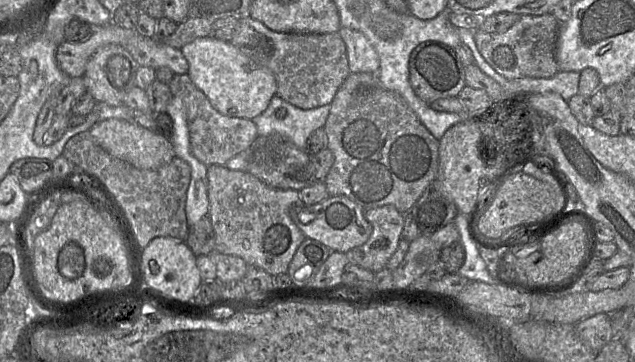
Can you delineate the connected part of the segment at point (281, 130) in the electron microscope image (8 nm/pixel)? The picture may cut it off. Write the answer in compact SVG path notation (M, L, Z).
M275 95L266 110L252 121L258 136L280 135L296 147L305 149L311 133L324 128L330 109L330 104L301 109Z

